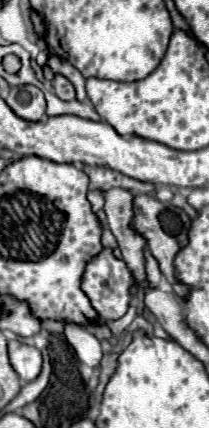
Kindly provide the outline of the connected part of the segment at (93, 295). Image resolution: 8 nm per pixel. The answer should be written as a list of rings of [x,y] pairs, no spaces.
[[[102,248],[86,264],[86,270],[84,270],[84,276],[82,276],[82,290],[90,298],[92,308],[98,312],[98,318],[104,320],[104,322],[118,320],[128,312],[128,308],[132,304],[132,298],[134,298],[134,294],[132,294],[134,284],[136,284],[136,280],[134,280],[132,270],[128,268],[128,264],[124,260],[114,256],[112,248]]]

